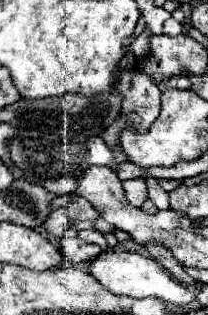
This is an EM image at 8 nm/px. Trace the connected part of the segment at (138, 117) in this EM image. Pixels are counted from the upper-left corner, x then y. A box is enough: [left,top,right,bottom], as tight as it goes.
[115,67,161,133]

